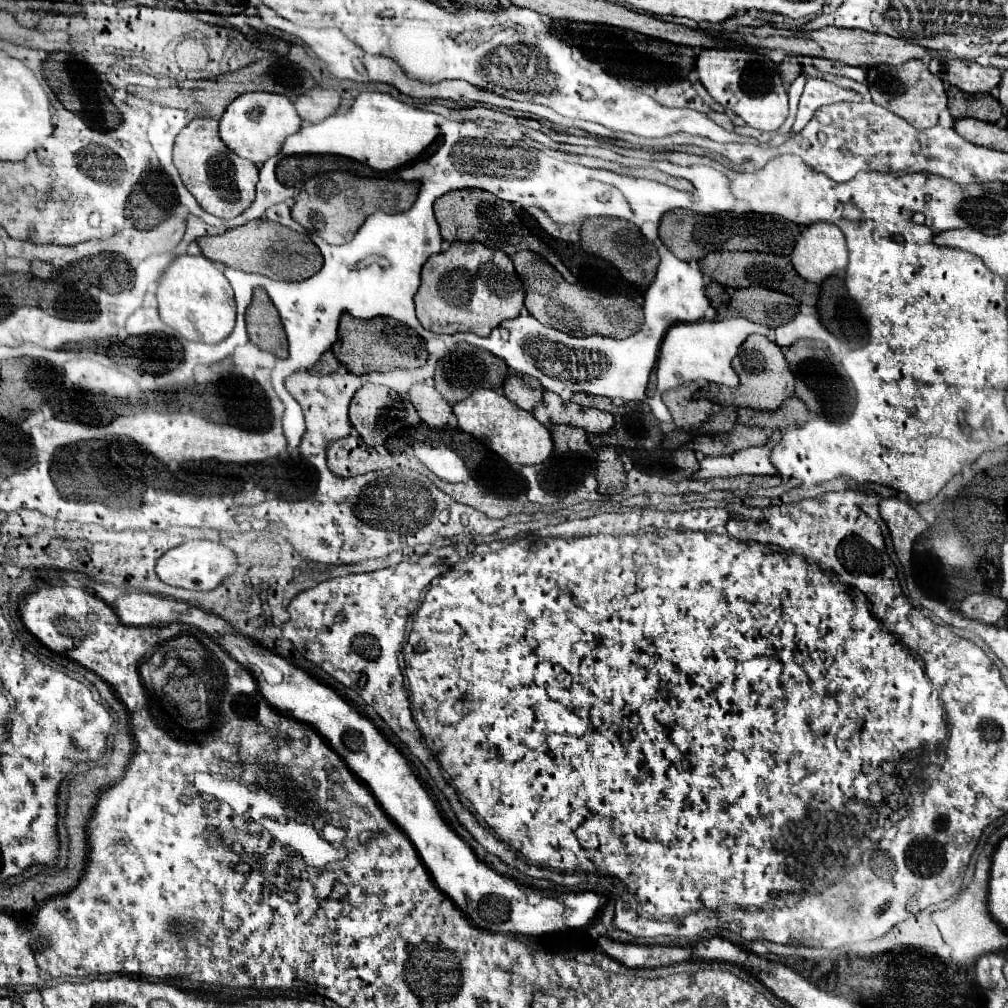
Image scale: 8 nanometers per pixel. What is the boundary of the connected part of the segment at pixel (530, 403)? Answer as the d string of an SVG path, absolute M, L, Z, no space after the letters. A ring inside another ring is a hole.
M511 374L505 380L503 394L513 404L517 404L519 408L523 408L527 412L531 412L541 402L541 398L543 398L539 380L533 380L531 376L521 376L521 374Z

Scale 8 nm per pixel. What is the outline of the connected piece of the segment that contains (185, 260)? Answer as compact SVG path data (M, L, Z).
M203 254L177 256L163 272L157 290L161 320L193 342L217 344L225 340L235 326L235 298L225 274Z

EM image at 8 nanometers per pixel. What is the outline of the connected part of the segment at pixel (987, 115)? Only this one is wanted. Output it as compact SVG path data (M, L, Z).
M949 88L947 96L949 96L949 112L955 120L971 116L985 122L999 122L999 118L1003 116L999 100L995 100L991 94L969 96L959 88Z

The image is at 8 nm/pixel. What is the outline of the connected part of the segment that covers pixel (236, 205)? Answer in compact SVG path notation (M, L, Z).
M193 118L177 136L173 162L183 178L185 188L195 196L199 206L221 218L231 220L245 212L255 200L255 184L259 180L259 170L249 160L237 158L229 152L221 138L217 136L217 122L211 118Z

